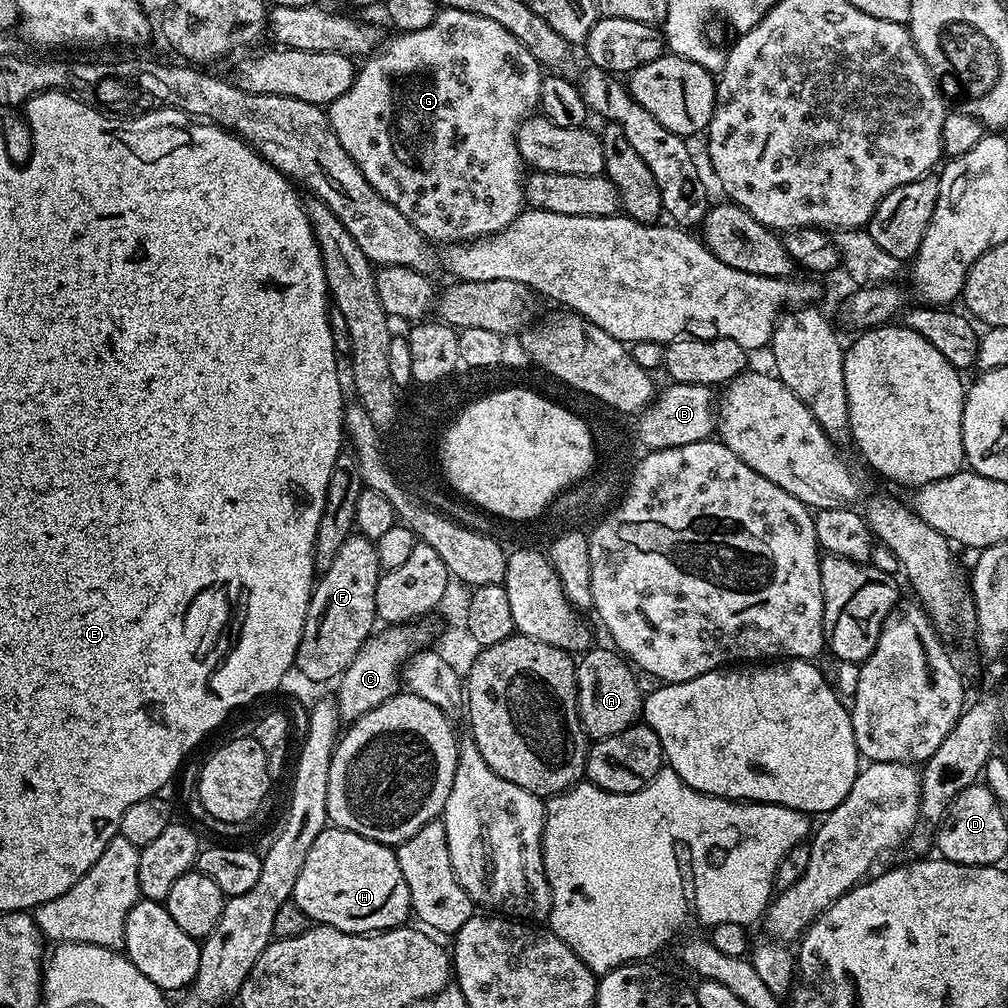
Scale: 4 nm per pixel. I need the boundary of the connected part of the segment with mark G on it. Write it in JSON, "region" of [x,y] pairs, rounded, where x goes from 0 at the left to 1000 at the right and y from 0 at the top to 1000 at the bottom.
{"region":[[[437,8],[427,26],[410,32],[398,32],[392,38],[394,40],[386,39],[380,50],[364,57],[356,64],[353,80],[349,82],[347,89],[343,89],[339,97],[324,104],[325,120],[331,133],[335,133],[335,141],[339,141],[339,149],[343,149],[347,157],[351,157],[351,165],[359,169],[363,181],[367,181],[367,185],[371,185],[371,188],[375,188],[375,192],[379,192],[379,196],[383,196],[383,200],[387,200],[387,204],[395,208],[395,212],[403,215],[421,233],[422,238],[438,238],[438,243],[443,244],[475,238],[497,230],[522,206],[522,164],[514,151],[512,134],[517,121],[535,108],[536,90],[541,77],[538,64],[530,58],[530,54],[526,54],[526,50],[522,50],[522,46],[518,46],[518,42],[514,42],[514,38],[510,38],[510,34],[506,34],[506,30],[502,30],[495,22],[486,22],[486,18],[478,18],[462,10]]]}

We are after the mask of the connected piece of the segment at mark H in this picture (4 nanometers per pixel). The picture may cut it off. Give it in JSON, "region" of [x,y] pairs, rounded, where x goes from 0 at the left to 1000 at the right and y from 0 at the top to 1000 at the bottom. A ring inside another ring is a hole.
{"region":[[[332,819],[321,820],[315,827],[315,831],[312,831],[312,839],[308,839],[308,847],[304,847],[304,855],[300,855],[300,867],[296,867],[296,875],[292,875],[290,892],[293,893],[294,898],[305,907],[307,914],[323,921],[334,921],[340,925],[350,927],[372,927],[375,925],[383,925],[386,921],[398,920],[398,918],[404,914],[401,912],[407,909],[409,905],[407,879],[403,879],[403,871],[399,871],[399,859],[395,859],[395,851],[393,850],[392,844],[384,837],[376,837],[367,831],[359,831],[359,827],[351,827],[347,823],[334,821]]]}

